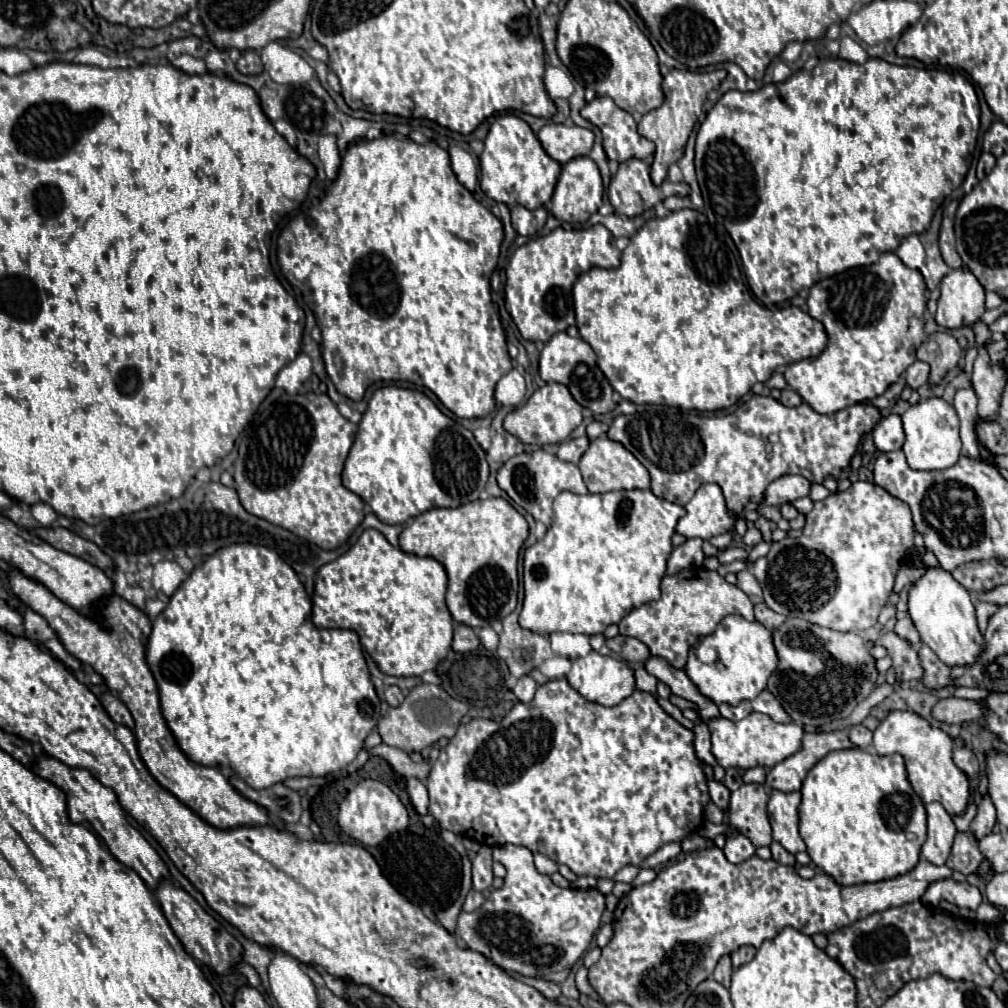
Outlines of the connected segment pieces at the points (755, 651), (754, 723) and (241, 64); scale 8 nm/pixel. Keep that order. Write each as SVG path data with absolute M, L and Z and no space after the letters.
M726 615L712 635L702 637L690 649L686 675L696 683L700 693L716 705L738 705L746 699L758 697L758 693L766 689L768 677L776 667L778 653L774 649L772 631L768 631L760 621L746 621L742 615Z
M750 713L742 721L732 719L712 719L708 721L710 733L712 733L712 753L724 769L736 767L736 769L750 769L750 767L774 767L776 763L784 761L786 757L798 753L802 749L802 737L804 729L790 721L790 723L776 723L774 719L766 717L764 713Z
M242 51L238 63L236 63L238 71L244 75L256 75L262 73L262 61L260 55L256 51Z

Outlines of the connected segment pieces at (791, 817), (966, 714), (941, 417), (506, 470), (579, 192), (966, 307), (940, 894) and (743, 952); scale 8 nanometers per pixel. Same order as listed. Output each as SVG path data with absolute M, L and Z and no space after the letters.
M770 793L768 817L772 825L772 837L792 855L806 851L806 845L798 833L798 805L800 793Z
M956 697L940 699L932 709L932 717L942 723L964 723L970 719L982 719L984 713L986 713L984 705Z
M930 397L926 401L918 401L902 415L902 425L906 433L904 453L908 465L918 471L932 471L932 469L948 469L952 467L962 449L962 441L958 435L958 415L950 403L942 397Z
M544 449L510 457L498 471L498 485L516 505L526 509L536 521L542 521L546 527L552 525L552 503L560 491L574 491L580 495L588 493L580 469L574 463L562 461L554 453L548 453Z
M576 157L566 165L562 165L562 173L558 177L558 183L550 201L552 203L550 209L552 209L552 215L560 221L586 223L588 217L598 211L602 203L602 195L604 195L604 187L602 187L602 177L596 163L590 157Z
M960 267L948 273L940 283L938 311L934 315L936 323L946 329L958 329L972 325L984 315L984 287L970 273L970 269Z
M946 877L946 879L932 881L928 885L926 893L922 895L922 903L926 907L938 907L940 901L948 901L958 907L968 907L968 909L976 911L978 905L982 903L982 895L980 895L978 887L974 887L966 881L954 881L952 877Z
M742 947L742 949L734 951L734 953L732 953L732 965L734 965L734 969L738 969L738 967L744 965L744 963L748 963L748 961L754 957L754 953L756 953L754 947Z

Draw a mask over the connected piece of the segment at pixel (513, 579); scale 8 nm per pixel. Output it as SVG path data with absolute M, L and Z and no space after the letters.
M500 497L472 501L456 509L430 509L412 519L400 533L400 549L418 557L434 557L448 573L446 605L456 623L488 627L516 609L518 551L528 537L526 519Z

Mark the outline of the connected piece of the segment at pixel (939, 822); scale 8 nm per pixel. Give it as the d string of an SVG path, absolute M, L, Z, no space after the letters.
M928 803L926 813L928 813L928 839L922 845L922 855L932 865L944 865L952 849L956 827L952 823L952 817L940 803Z

